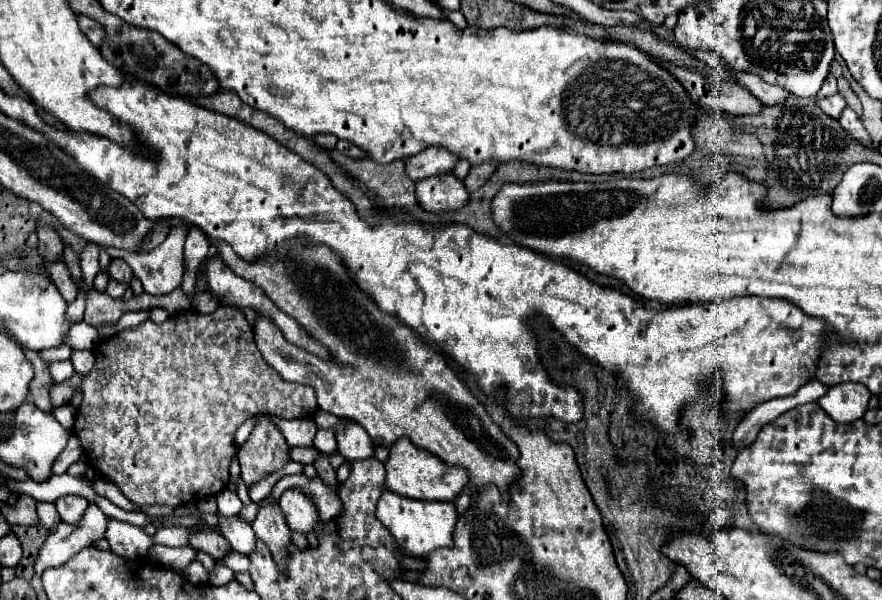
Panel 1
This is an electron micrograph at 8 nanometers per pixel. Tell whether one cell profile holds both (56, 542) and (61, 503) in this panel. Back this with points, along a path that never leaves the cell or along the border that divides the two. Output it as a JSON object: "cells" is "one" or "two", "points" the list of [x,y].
{"cells":"two","points":[[61,521],[64,521],[66,524],[78,527],[80,525],[80,522],[82,521],[82,518],[84,517],[85,511],[88,509],[89,503]]}

